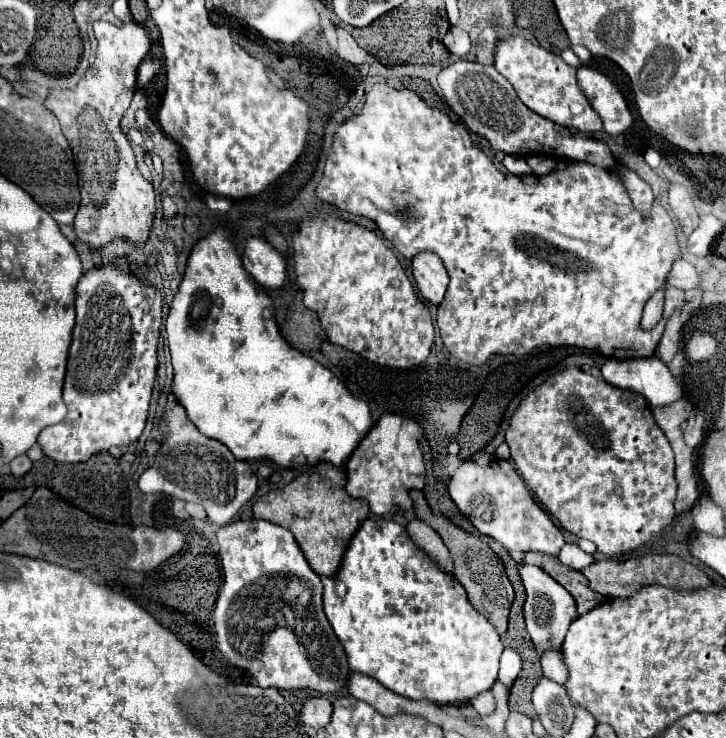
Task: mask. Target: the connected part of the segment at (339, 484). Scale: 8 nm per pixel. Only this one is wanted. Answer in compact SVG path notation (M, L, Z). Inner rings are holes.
M317 464L311 472L305 472L283 486L283 490L273 490L261 496L253 506L253 514L261 520L289 528L295 534L311 568L319 576L333 576L341 566L343 552L347 550L353 534L369 516L369 504L345 494L343 468L333 464Z

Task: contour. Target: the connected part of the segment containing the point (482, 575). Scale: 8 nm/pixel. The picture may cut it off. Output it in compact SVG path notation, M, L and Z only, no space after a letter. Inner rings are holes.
M417 490L415 496L411 496L413 500L413 508L419 520L423 520L427 526L431 526L445 542L445 546L449 548L453 562L455 562L455 570L453 576L457 578L457 582L461 582L461 586L467 592L467 598L471 602L471 606L483 614L499 634L503 634L507 630L507 616L509 616L509 608L511 608L511 592L505 592L505 566L501 562L501 558L477 536L463 532L461 528L457 528L455 524L451 524L447 518L443 516L435 516L431 514L431 508L425 502L425 496L421 490ZM489 588L491 588L491 596L489 596Z

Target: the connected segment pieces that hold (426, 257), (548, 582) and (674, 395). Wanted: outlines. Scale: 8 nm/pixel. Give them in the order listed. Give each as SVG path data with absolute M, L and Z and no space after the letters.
M421 252L413 256L411 268L421 296L437 306L443 300L449 284L449 276L441 258L437 258L433 252Z
M523 564L521 566L521 578L523 578L525 592L527 592L527 600L525 600L525 608L523 608L525 610L525 624L527 624L527 630L529 630L529 636L535 644L535 648L539 652L559 648L563 644L567 628L577 618L573 596L537 566Z
M657 356L639 360L607 360L601 368L611 386L639 392L651 406L665 406L681 398L681 386L669 374L669 366Z

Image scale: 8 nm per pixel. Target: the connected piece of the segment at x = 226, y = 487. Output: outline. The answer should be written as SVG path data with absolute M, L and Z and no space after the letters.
M167 398L165 418L159 428L165 434L165 442L155 458L155 464L147 468L139 478L139 488L143 492L163 492L185 502L201 504L209 520L225 526L239 512L239 508L249 502L257 492L257 478L247 462L239 462L233 454L221 446L221 442L205 438L187 418L185 410L173 400Z

